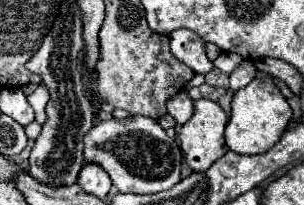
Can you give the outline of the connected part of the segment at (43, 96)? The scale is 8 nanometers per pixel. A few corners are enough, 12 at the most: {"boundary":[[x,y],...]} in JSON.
{"boundary":[[40,84],[28,98],[35,120],[41,125],[47,118],[48,88]]}

